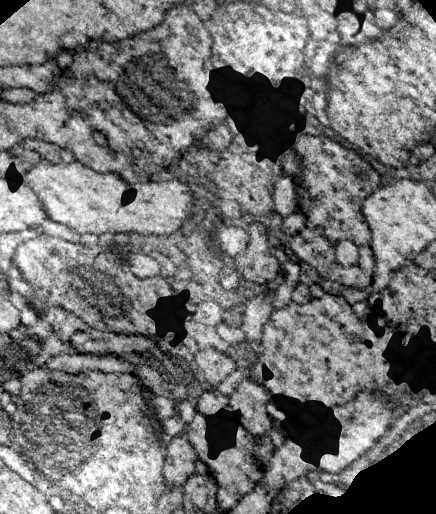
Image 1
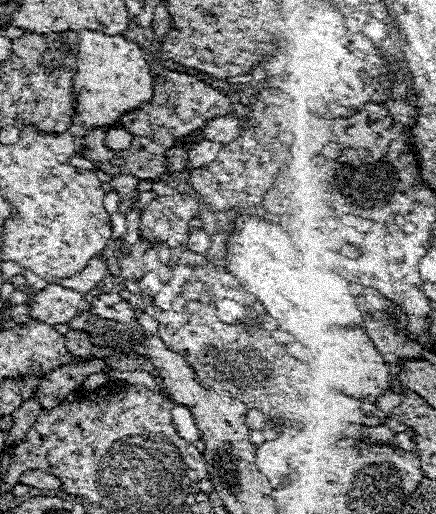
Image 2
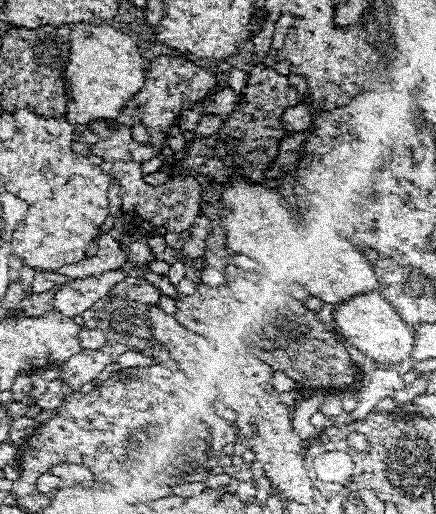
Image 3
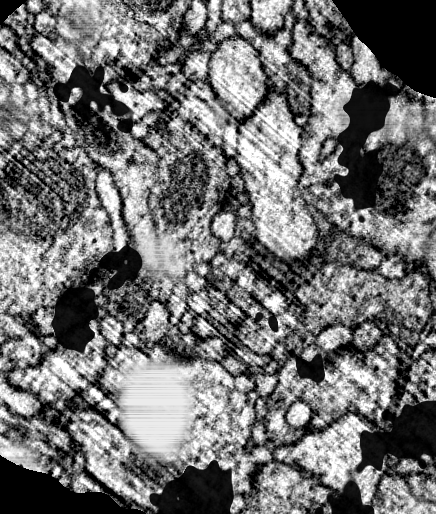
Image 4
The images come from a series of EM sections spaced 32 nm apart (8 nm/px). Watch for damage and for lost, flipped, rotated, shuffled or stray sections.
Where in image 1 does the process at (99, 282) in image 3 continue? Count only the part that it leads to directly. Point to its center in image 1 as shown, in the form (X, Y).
(248, 400)

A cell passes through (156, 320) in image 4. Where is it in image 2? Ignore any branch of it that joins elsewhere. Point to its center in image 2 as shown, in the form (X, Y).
(109, 307)

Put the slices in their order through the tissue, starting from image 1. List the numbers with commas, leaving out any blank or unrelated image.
1, 4, 2, 3

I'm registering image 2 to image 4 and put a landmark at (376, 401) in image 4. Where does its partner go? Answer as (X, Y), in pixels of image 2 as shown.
(175, 84)

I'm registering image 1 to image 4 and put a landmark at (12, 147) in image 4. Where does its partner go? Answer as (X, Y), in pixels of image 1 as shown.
(2, 441)

